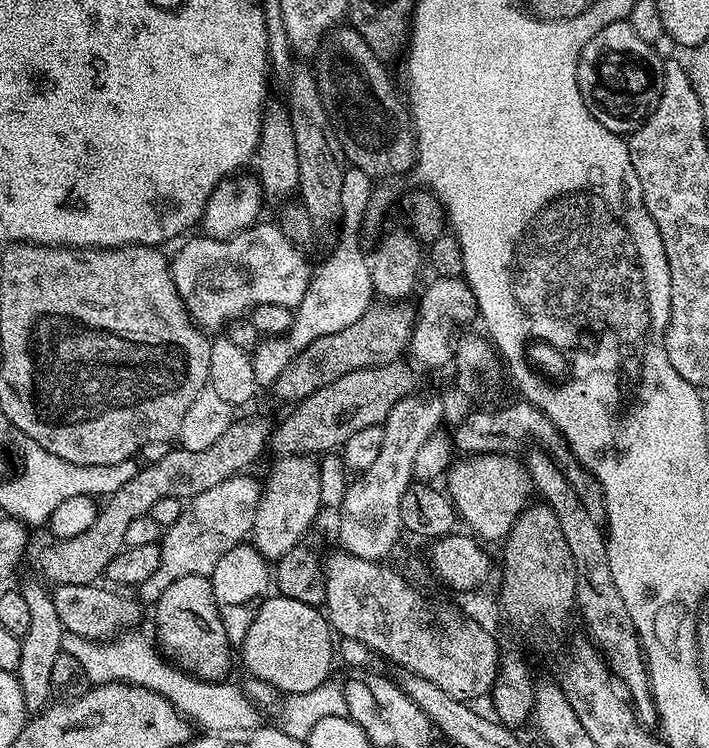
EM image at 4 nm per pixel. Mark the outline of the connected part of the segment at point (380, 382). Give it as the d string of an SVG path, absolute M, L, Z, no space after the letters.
M397 362L395 364L383 364L377 368L363 368L356 370L350 374L344 374L342 378L338 378L334 382L330 382L322 390L318 390L314 394L310 394L310 398L299 401L295 405L296 408L280 425L273 427L270 432L270 448L277 453L277 457L286 456L306 456L309 458L319 457L319 452L332 452L343 449L344 444L350 438L354 438L354 434L358 434L358 430L362 430L366 426L374 426L375 424L383 425L384 420L390 414L390 410L402 398L413 395L417 391L416 376L411 367L407 363Z

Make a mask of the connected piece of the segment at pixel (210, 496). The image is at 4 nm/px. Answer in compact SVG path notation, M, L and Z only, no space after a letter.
M237 474L231 476L226 482L218 482L218 486L210 486L210 490L202 490L202 494L191 497L184 504L182 514L178 518L178 522L174 522L163 533L162 539L159 541L161 561L158 562L158 568L150 578L138 585L138 600L141 605L152 606L159 600L168 587L174 586L174 582L178 582L178 578L186 578L187 576L207 576L209 577L217 565L218 560L231 548L235 548L241 542L247 541L252 535L252 527L254 526L254 514L256 507L262 495L262 484L258 479L248 476L252 474Z

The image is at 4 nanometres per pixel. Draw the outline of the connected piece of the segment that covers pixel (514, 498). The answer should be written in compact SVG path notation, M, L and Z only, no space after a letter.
M500 452L468 454L460 458L464 460L457 459L446 473L446 495L456 507L457 517L468 523L467 531L473 537L484 542L503 541L534 496L527 467L504 455Z

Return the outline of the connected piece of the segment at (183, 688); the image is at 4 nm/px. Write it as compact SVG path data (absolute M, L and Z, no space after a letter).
M65 631L62 652L78 662L93 685L133 684L157 692L162 698L169 700L180 711L181 716L204 732L249 729L261 723L257 706L244 693L239 683L198 680L162 658L151 639L148 641L144 636L128 635L130 634L117 635L111 642L97 642Z

